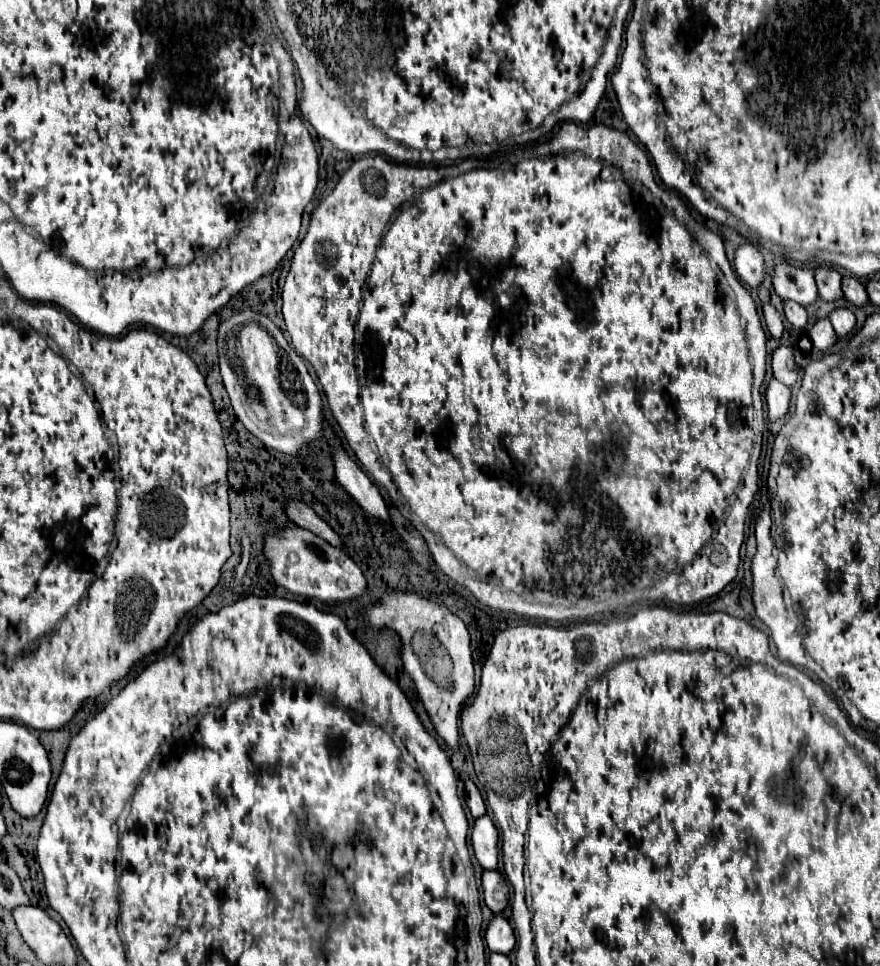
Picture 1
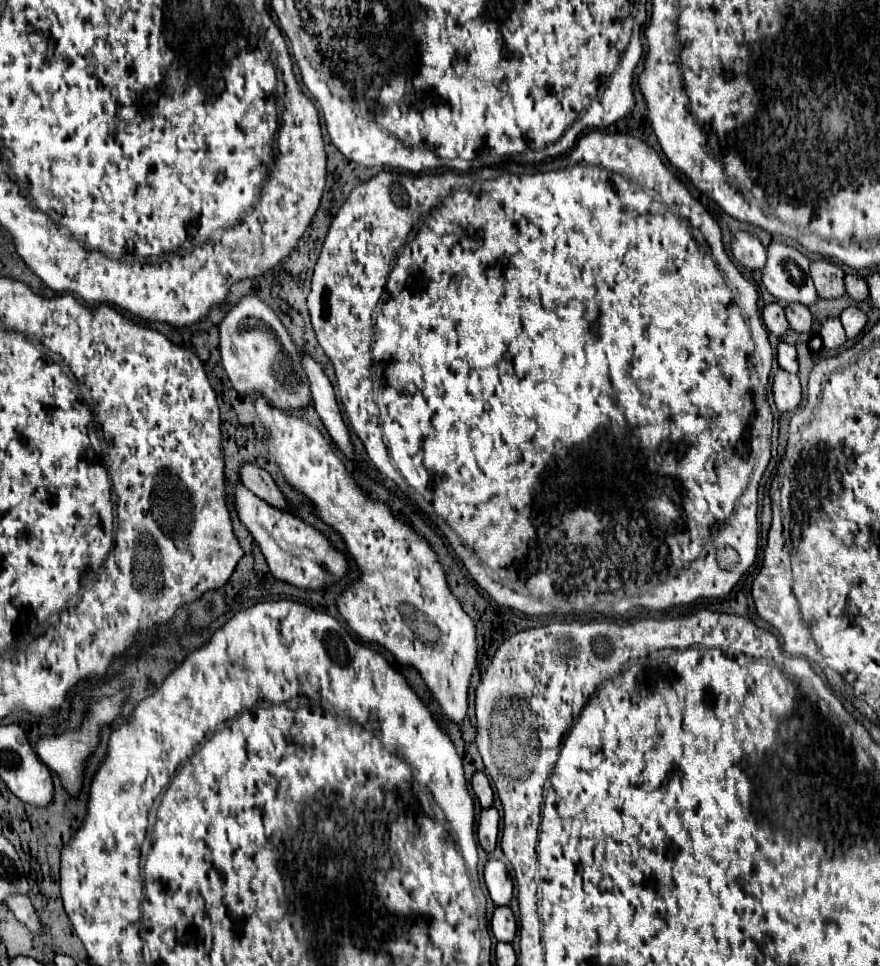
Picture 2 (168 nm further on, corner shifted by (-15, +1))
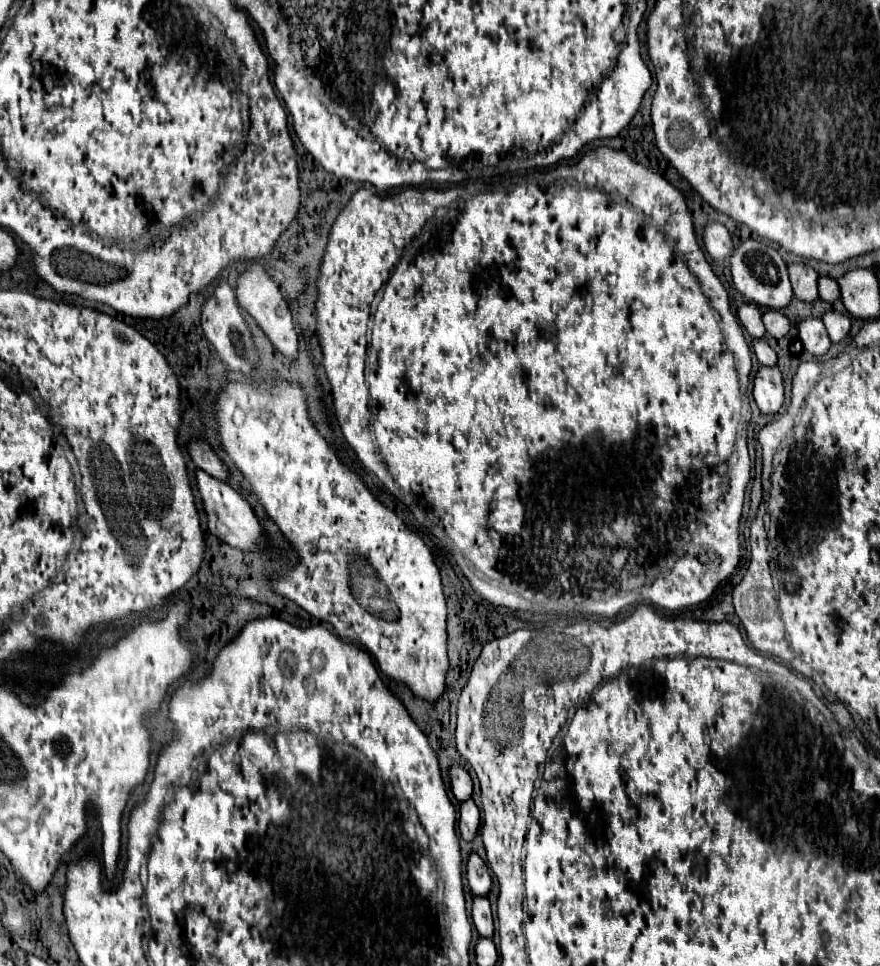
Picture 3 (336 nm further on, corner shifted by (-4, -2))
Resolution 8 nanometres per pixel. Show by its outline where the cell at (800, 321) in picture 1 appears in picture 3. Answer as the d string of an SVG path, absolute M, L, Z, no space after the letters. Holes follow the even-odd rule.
M766 310L762 314L762 322L764 322L766 332L774 338L782 338L790 330L790 320L784 314L780 314L778 310Z

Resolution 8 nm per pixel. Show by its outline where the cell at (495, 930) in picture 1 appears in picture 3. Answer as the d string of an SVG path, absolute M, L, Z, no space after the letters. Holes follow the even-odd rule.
M472 896L474 904L472 904L472 922L478 930L480 936L492 938L494 934L494 920L492 920L492 910L490 910L490 902L486 896Z

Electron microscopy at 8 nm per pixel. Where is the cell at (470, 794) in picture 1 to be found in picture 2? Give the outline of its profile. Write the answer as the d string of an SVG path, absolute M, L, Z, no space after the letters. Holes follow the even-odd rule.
M475 773L471 785L473 785L473 791L475 791L481 807L483 809L491 807L493 805L493 789L491 789L491 783L489 783L487 775L485 773Z

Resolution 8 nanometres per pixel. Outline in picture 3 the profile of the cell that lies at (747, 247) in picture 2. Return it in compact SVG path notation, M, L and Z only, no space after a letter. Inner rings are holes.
M708 222L704 226L704 246L714 260L724 260L732 252L732 238L724 224Z

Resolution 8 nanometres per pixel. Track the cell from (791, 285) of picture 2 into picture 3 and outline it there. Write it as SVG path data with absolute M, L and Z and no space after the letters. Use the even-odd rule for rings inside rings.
M746 240L732 252L730 272L732 272L734 288L750 302L756 302L766 308L784 308L794 298L788 270L786 270L786 262L780 258L780 254L776 250L764 246L756 240Z

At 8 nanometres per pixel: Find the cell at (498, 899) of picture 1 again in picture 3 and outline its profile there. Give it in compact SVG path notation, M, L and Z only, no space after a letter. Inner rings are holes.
M472 852L466 860L466 878L468 878L468 886L470 886L472 894L486 896L490 892L490 886L492 886L490 868L476 852Z

